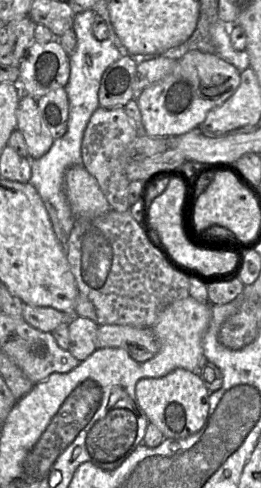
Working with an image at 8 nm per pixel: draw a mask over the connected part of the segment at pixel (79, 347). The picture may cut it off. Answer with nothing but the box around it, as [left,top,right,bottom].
[68,316,99,362]

